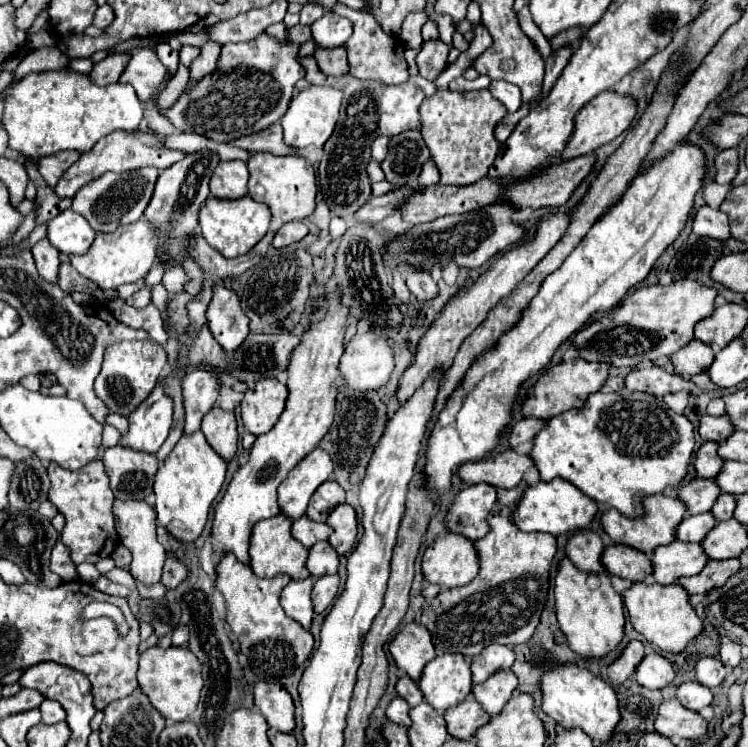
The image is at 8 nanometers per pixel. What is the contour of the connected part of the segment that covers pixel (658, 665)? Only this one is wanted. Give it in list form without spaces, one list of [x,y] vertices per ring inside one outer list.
[[[648,652],[646,658],[640,662],[634,678],[644,688],[662,690],[662,688],[668,688],[674,682],[676,672],[674,672],[672,664],[664,656],[660,656],[658,652]]]

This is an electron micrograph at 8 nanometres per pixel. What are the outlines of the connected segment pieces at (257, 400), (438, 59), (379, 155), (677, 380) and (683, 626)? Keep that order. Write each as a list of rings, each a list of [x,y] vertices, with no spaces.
[[[274,378],[258,380],[246,390],[242,400],[242,422],[254,436],[266,434],[284,410],[288,390]]]
[[[438,38],[438,40],[428,40],[422,44],[418,56],[416,56],[416,64],[420,74],[426,80],[436,80],[438,74],[446,68],[446,58],[448,58],[448,46]]]
[[[380,136],[378,140],[374,140],[372,144],[372,160],[376,160],[378,164],[386,158],[386,148],[388,148],[388,136]]]
[[[650,366],[650,368],[642,368],[642,370],[634,370],[626,376],[624,380],[628,390],[636,390],[636,392],[648,392],[654,394],[658,398],[672,394],[672,392],[692,392],[696,388],[696,384],[692,380],[686,380],[678,374],[668,374],[664,368],[660,366]]]
[[[638,582],[638,584],[632,584],[628,590],[624,590],[622,598],[634,630],[640,632],[650,644],[658,646],[664,652],[670,652],[670,654],[684,652],[686,646],[704,630],[704,622],[690,606],[688,592],[680,584],[662,586],[658,582],[654,584]]]

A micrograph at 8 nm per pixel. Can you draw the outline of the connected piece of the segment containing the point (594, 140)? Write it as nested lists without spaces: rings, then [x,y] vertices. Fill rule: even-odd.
[[[612,90],[598,94],[594,100],[590,100],[578,112],[578,116],[574,120],[574,134],[568,142],[568,148],[564,150],[564,160],[576,158],[582,154],[590,154],[590,152],[598,150],[602,144],[612,142],[614,138],[618,138],[622,132],[626,132],[630,128],[634,116],[636,116],[636,100],[630,94],[618,94]]]

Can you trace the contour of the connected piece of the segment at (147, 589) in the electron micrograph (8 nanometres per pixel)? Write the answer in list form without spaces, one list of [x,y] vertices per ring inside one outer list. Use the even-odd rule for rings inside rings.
[[[136,581],[136,588],[142,598],[146,599],[160,599],[166,595],[166,588],[163,584],[158,583],[152,586],[146,586],[141,582]]]

